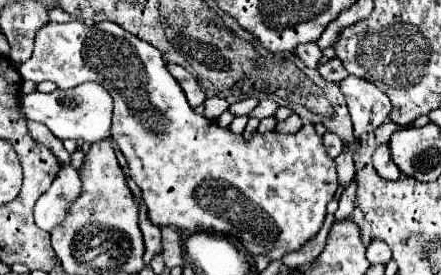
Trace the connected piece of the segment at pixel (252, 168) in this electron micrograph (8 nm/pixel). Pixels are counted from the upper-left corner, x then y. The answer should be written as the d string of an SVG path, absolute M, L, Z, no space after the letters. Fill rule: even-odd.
M81 21L47 23L35 35L33 57L19 65L21 77L41 83L53 81L59 89L71 89L83 81L101 83L115 99L111 139L117 143L129 163L131 179L141 189L141 199L147 205L147 217L155 227L177 227L195 231L223 231L237 235L251 255L269 255L281 259L283 253L301 249L323 225L325 207L333 199L339 183L335 161L325 153L323 139L315 133L313 123L305 123L297 133L265 133L245 143L241 135L231 133L197 115L177 81L165 67L161 51L145 43L117 23L85 25Z

